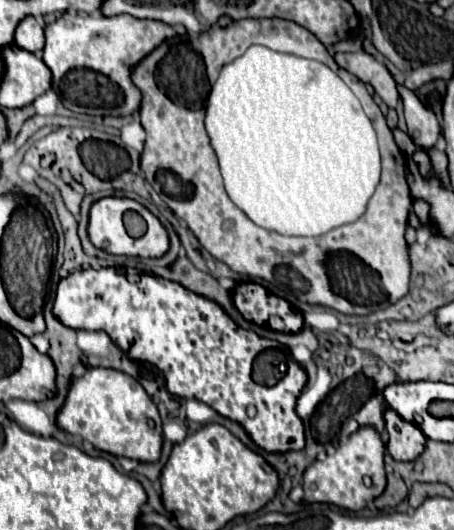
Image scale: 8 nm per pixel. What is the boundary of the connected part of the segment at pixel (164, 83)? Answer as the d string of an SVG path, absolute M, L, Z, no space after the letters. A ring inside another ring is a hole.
M244 18L230 22L224 28L214 26L198 36L190 36L188 32L178 30L176 36L164 40L148 56L144 56L140 64L132 68L132 82L142 94L138 112L142 128L146 132L144 150L140 156L140 168L144 172L144 178L158 192L158 196L172 208L176 218L188 224L188 228L196 234L200 244L204 244L204 248L216 260L228 264L238 274L262 278L274 284L276 288L286 288L302 302L322 304L342 314L368 314L374 310L384 310L408 294L410 260L404 230L408 224L412 198L404 174L406 160L394 142L390 128L386 126L386 118L368 94L364 82L348 70L340 68L328 54L326 46L312 32L300 28L296 22L282 18ZM252 44L262 44L270 50L320 60L322 64L330 66L342 80L346 80L350 90L360 98L378 134L382 154L382 178L360 220L334 228L324 236L316 238L282 236L256 226L228 198L218 170L216 154L204 130L202 110L208 90L218 79L220 68L232 62L234 58L242 56L244 50ZM202 66L204 78L210 84L206 82L204 92L198 92L200 86L196 86L190 78L194 78L196 74L196 78L200 80ZM184 80L192 84L192 88L188 84L186 90L196 92L168 92L180 88L184 90Z

